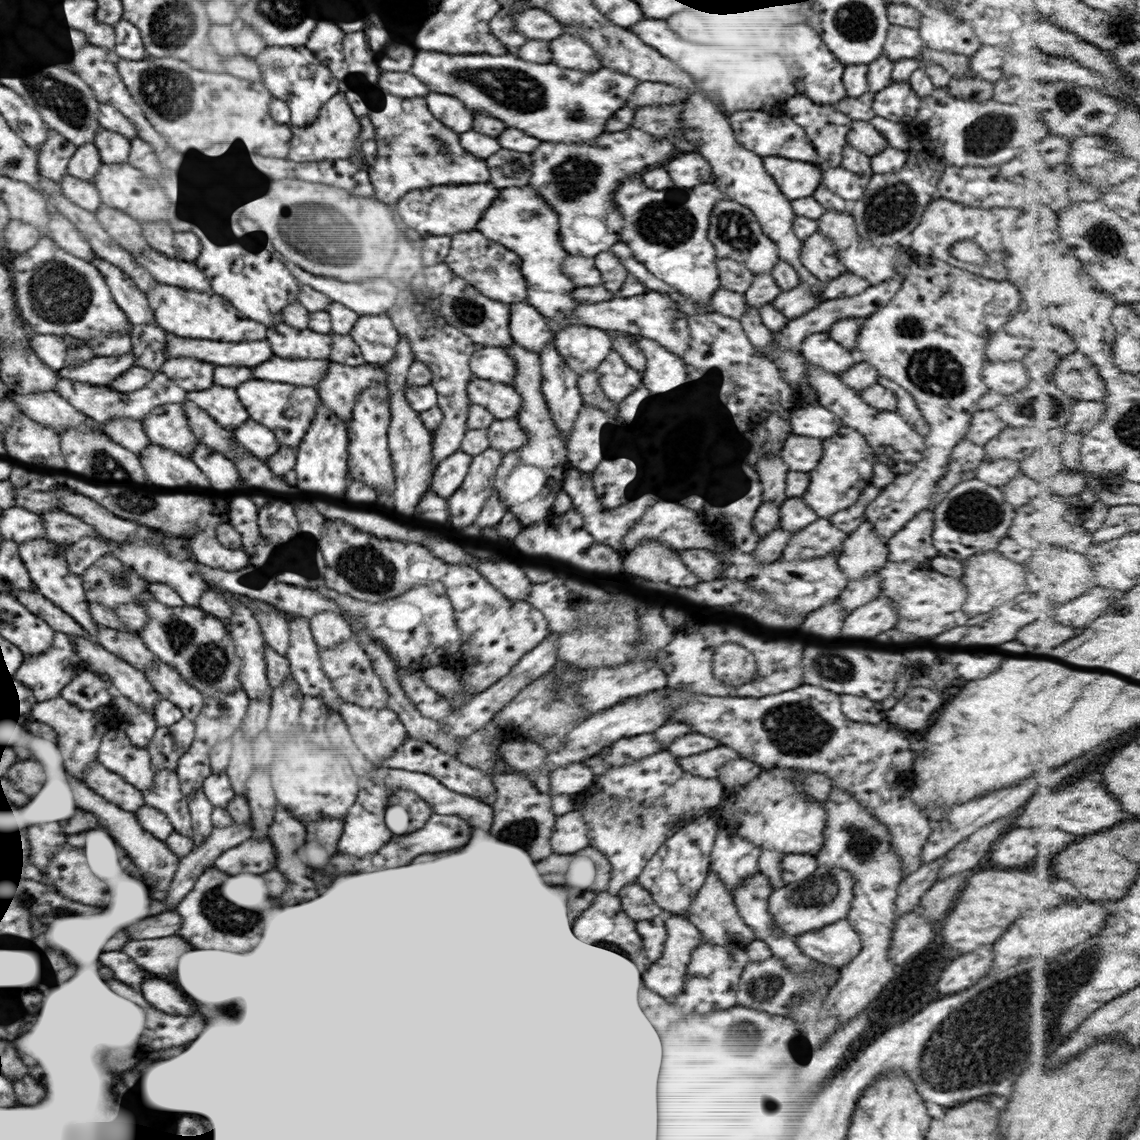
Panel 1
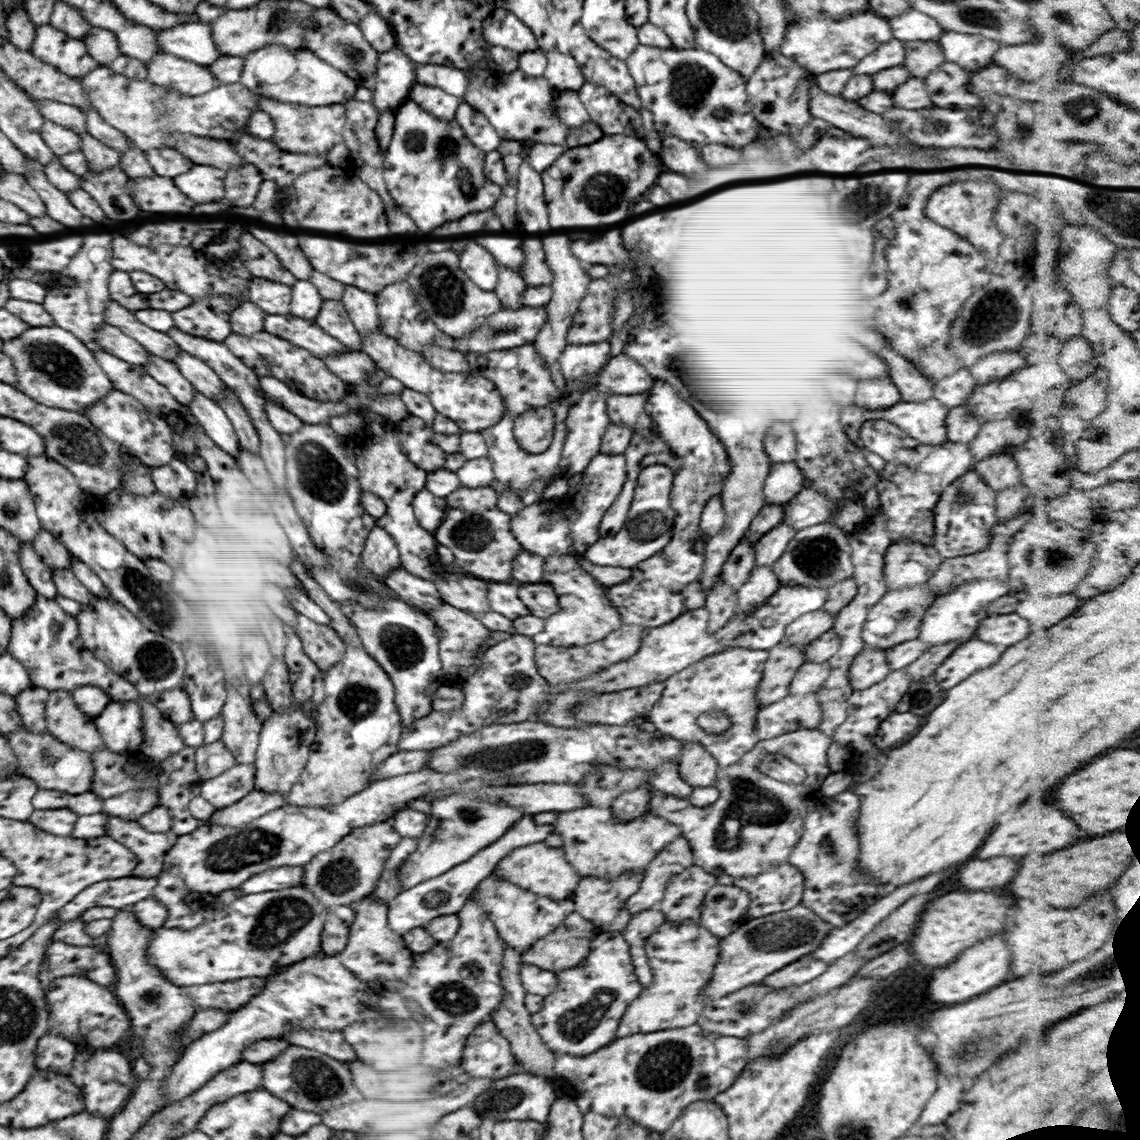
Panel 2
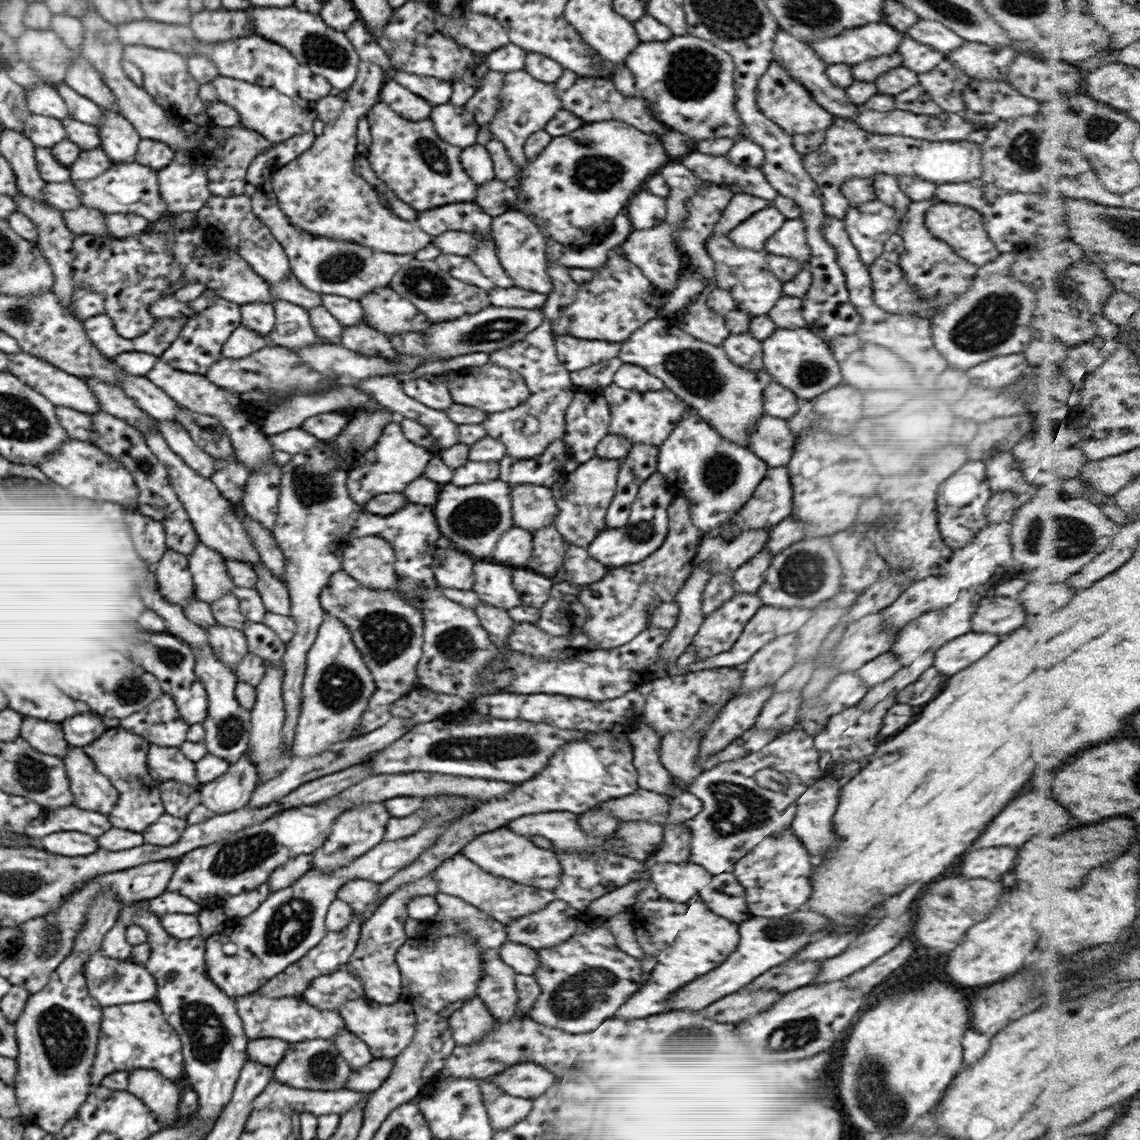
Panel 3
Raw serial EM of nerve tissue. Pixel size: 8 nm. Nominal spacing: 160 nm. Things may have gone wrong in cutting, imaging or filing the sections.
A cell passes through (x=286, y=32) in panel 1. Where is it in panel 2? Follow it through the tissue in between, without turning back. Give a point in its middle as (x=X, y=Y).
(x=238, y=33)

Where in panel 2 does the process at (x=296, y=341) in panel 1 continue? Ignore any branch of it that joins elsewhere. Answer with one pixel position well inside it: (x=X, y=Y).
(x=270, y=297)

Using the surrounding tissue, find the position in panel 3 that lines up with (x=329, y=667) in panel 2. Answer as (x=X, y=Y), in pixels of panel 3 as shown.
(x=314, y=667)

